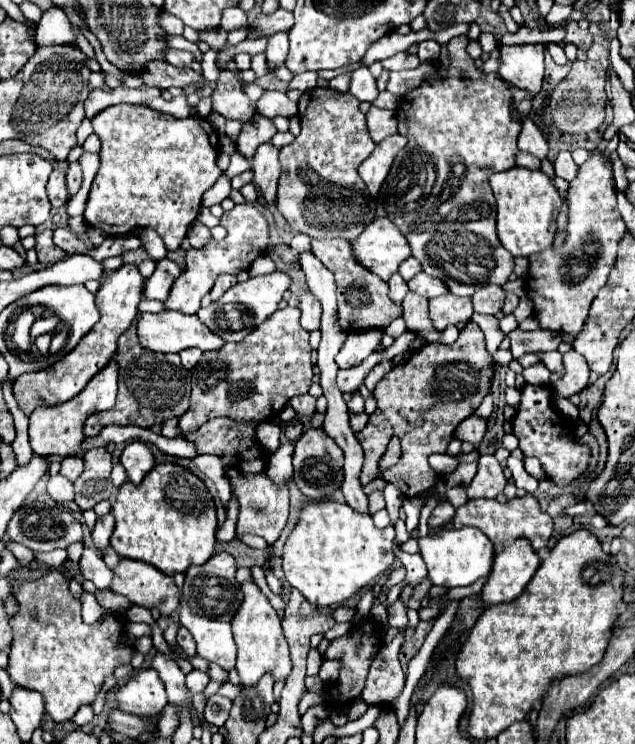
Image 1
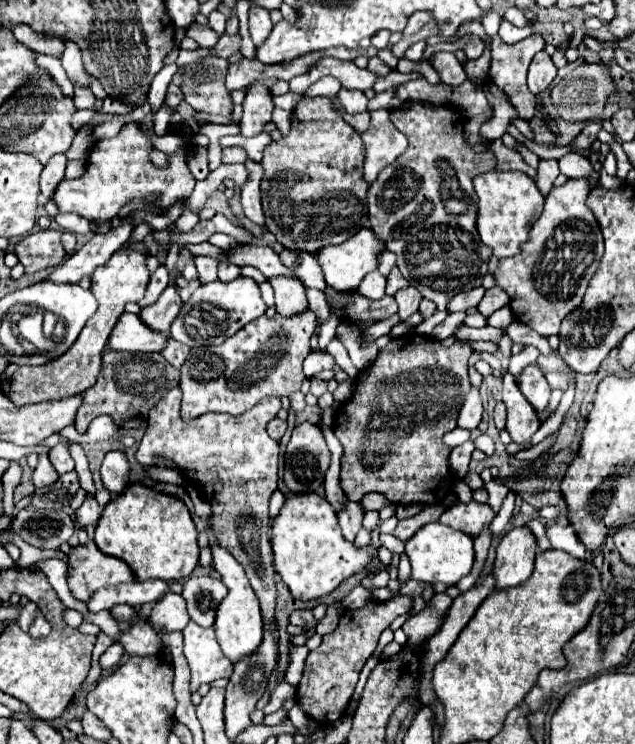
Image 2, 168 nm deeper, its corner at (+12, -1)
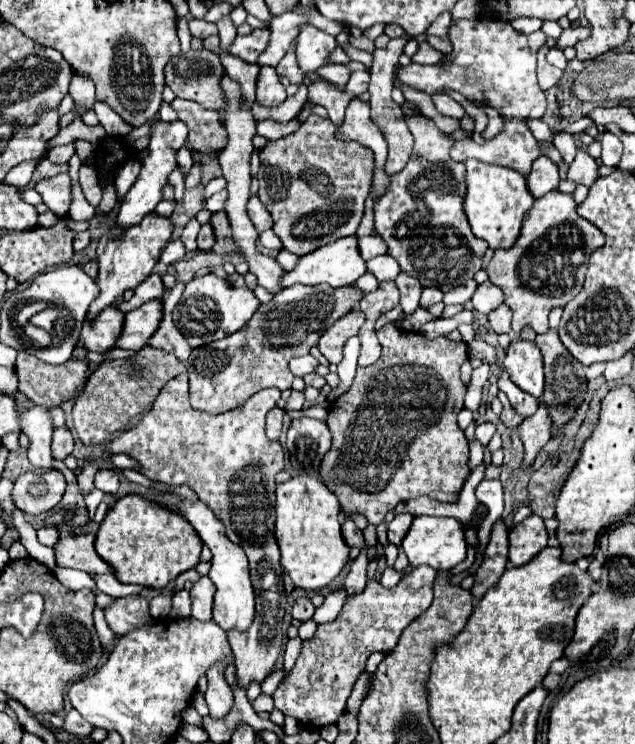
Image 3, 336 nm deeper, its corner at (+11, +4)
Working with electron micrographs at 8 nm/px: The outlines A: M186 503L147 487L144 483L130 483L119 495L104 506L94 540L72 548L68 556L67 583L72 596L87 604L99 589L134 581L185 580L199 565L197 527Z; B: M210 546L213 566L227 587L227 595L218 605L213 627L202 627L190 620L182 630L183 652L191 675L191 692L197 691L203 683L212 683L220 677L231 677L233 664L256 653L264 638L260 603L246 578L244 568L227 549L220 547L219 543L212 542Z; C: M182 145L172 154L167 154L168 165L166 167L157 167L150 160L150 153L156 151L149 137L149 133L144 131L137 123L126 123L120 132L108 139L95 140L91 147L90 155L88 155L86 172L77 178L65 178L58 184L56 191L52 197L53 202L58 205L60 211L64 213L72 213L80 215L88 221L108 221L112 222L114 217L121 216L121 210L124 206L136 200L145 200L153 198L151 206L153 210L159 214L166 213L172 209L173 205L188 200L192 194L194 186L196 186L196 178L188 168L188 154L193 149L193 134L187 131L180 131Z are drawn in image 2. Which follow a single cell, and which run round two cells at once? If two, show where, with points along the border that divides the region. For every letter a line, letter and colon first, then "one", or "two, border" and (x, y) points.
A: two, border (93, 540), (101, 550), (123, 560), (137, 579)
B: two, border (213, 627), (214, 636), (223, 655), (232, 664)
C: one

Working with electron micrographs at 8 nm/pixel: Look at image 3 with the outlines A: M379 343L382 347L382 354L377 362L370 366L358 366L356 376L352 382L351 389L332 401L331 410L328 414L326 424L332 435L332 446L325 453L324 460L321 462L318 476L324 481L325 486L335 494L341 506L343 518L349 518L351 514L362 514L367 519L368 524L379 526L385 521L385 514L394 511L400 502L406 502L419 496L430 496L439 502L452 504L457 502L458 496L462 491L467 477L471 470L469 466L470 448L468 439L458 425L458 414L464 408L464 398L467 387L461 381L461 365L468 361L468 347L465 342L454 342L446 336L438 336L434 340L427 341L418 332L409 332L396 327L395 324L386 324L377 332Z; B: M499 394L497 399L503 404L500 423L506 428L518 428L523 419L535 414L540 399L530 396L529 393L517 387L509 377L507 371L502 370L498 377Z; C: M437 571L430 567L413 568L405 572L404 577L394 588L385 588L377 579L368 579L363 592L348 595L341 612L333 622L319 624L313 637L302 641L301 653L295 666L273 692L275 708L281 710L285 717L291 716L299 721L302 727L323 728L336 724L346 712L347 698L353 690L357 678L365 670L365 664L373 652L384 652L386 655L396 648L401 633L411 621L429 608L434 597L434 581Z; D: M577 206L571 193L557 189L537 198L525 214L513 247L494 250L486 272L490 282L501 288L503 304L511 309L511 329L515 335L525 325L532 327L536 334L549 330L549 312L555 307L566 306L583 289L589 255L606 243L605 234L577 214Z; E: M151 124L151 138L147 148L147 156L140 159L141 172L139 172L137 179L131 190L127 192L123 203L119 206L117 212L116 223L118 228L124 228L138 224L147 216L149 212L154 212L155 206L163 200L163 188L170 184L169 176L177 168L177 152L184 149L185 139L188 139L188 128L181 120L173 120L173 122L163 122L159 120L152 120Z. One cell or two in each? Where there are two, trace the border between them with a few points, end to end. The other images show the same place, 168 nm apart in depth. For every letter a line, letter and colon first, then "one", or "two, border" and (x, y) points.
A: one
B: two, border (500, 391), (506, 396), (510, 405), (524, 417)
C: one
D: one
E: one

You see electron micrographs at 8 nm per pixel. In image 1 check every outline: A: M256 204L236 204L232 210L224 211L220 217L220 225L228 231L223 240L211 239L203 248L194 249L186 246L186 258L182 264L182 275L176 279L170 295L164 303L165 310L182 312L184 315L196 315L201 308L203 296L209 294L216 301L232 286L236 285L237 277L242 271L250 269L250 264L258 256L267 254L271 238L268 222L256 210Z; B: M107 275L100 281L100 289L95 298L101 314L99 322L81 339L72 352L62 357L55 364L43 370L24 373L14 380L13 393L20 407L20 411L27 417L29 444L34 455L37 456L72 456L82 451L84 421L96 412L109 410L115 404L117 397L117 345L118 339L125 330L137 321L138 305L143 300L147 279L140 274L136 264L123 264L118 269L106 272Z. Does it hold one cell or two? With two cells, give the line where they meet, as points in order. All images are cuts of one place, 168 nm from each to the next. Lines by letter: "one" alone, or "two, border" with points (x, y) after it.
A: two, border (235, 275), (232, 273), (219, 274), (213, 281), (209, 293)
B: two, border (115, 359), (104, 366), (78, 394), (62, 403), (39, 405), (27, 417)

